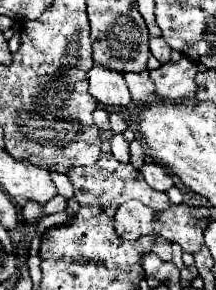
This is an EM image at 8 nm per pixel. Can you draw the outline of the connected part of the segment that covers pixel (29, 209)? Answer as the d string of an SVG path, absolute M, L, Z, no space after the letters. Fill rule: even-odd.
M27 201L23 211L25 211L25 213L21 213L23 219L25 219L25 221L33 221L33 219L37 219L37 217L43 215L43 205L39 205L39 203L35 203L35 201Z

